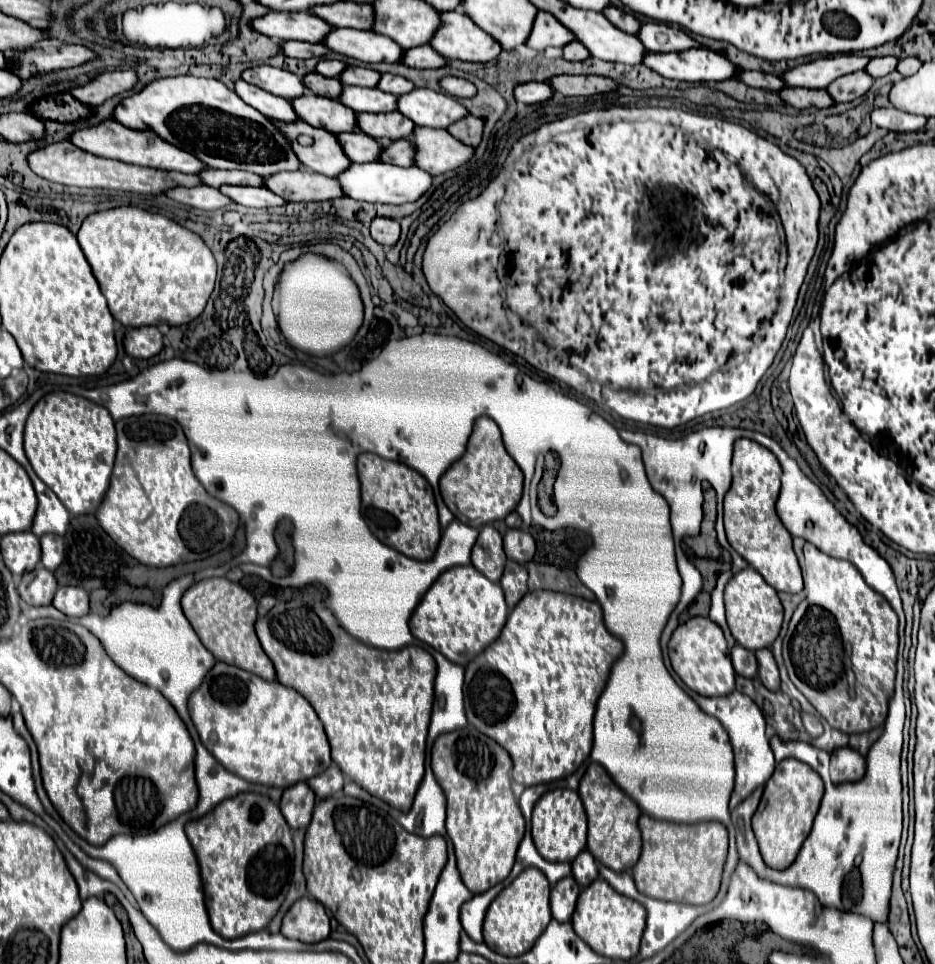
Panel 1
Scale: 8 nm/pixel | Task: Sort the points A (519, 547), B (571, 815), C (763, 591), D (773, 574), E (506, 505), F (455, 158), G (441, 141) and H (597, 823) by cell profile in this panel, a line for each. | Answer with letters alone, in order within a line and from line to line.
A
B
C
D
E
F G
H

